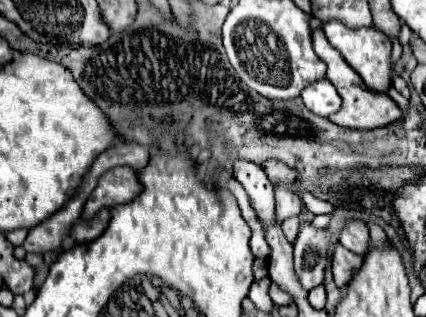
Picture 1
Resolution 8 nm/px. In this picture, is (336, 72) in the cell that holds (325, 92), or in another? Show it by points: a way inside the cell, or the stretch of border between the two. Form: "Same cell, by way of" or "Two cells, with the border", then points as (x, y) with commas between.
Two cells, with the border (326, 76), (327, 79), (329, 79), (329, 81), (333, 83), (335, 89), (337, 89), (342, 99), (341, 108), (336, 113), (329, 115), (328, 118)

